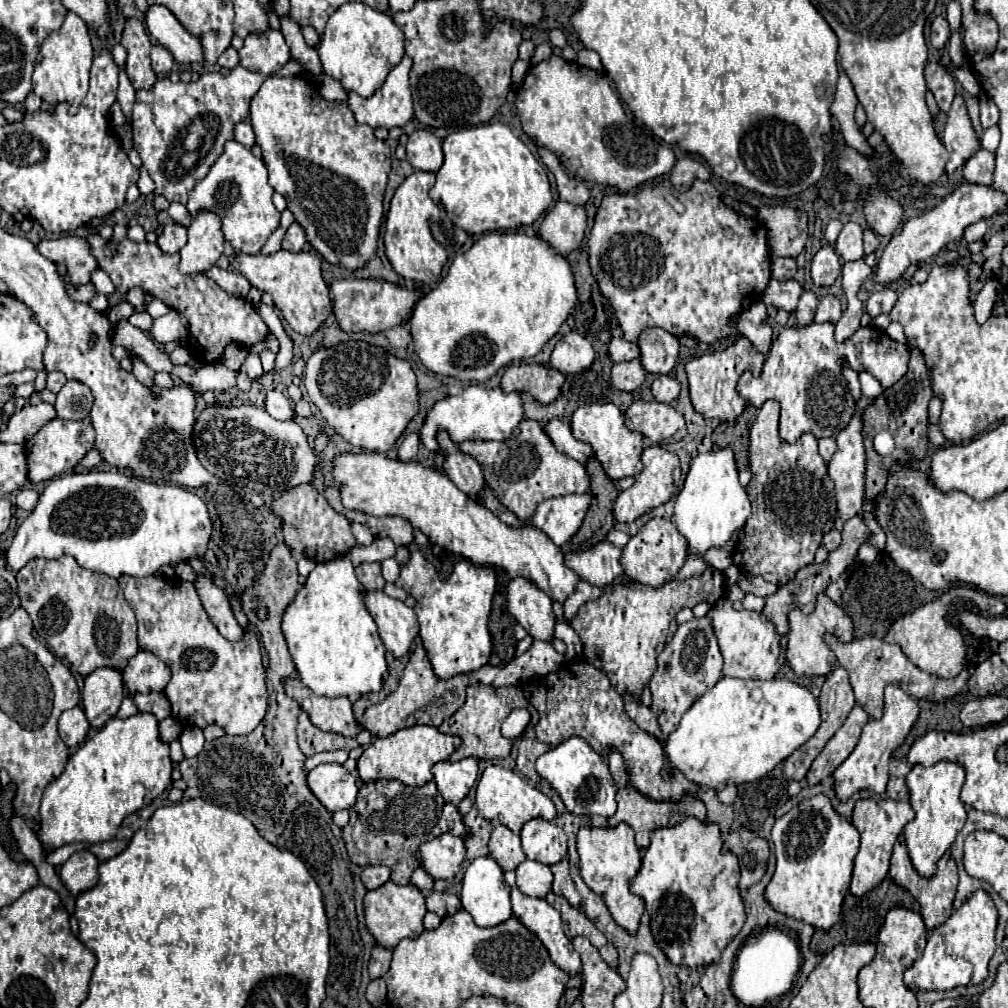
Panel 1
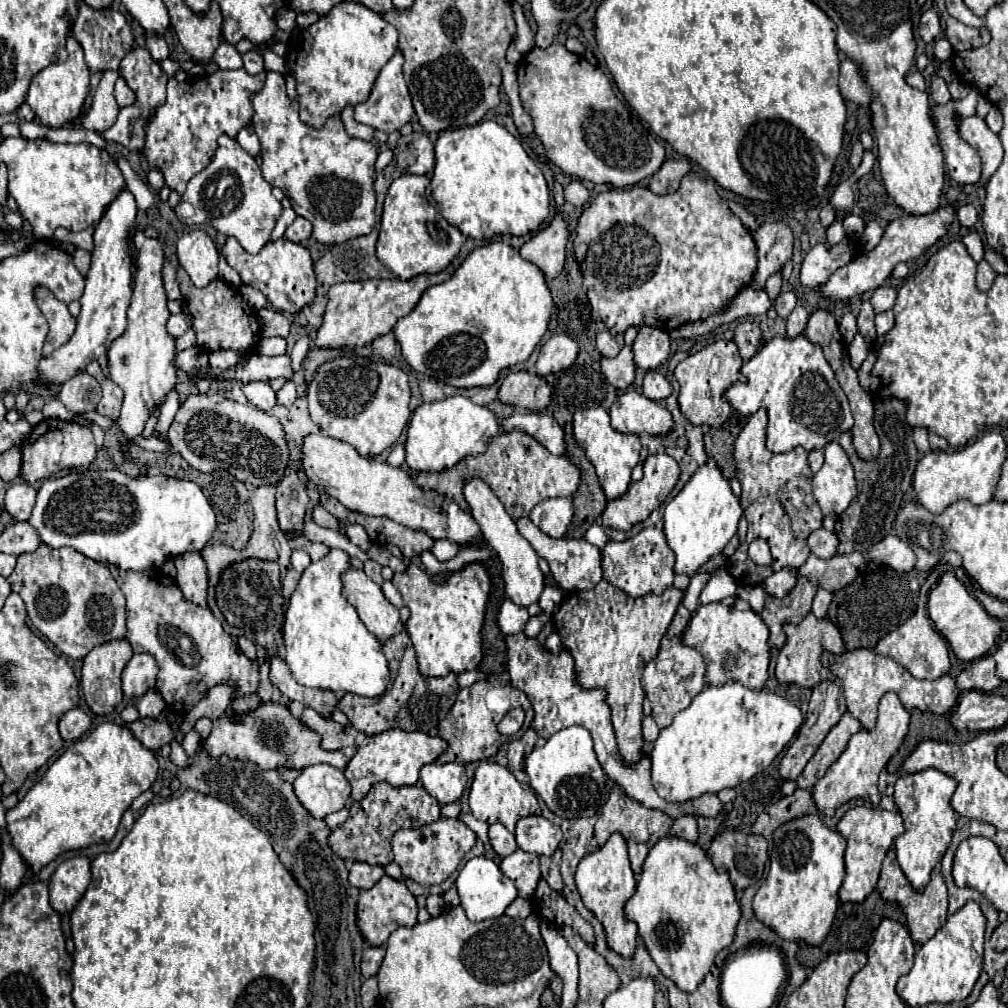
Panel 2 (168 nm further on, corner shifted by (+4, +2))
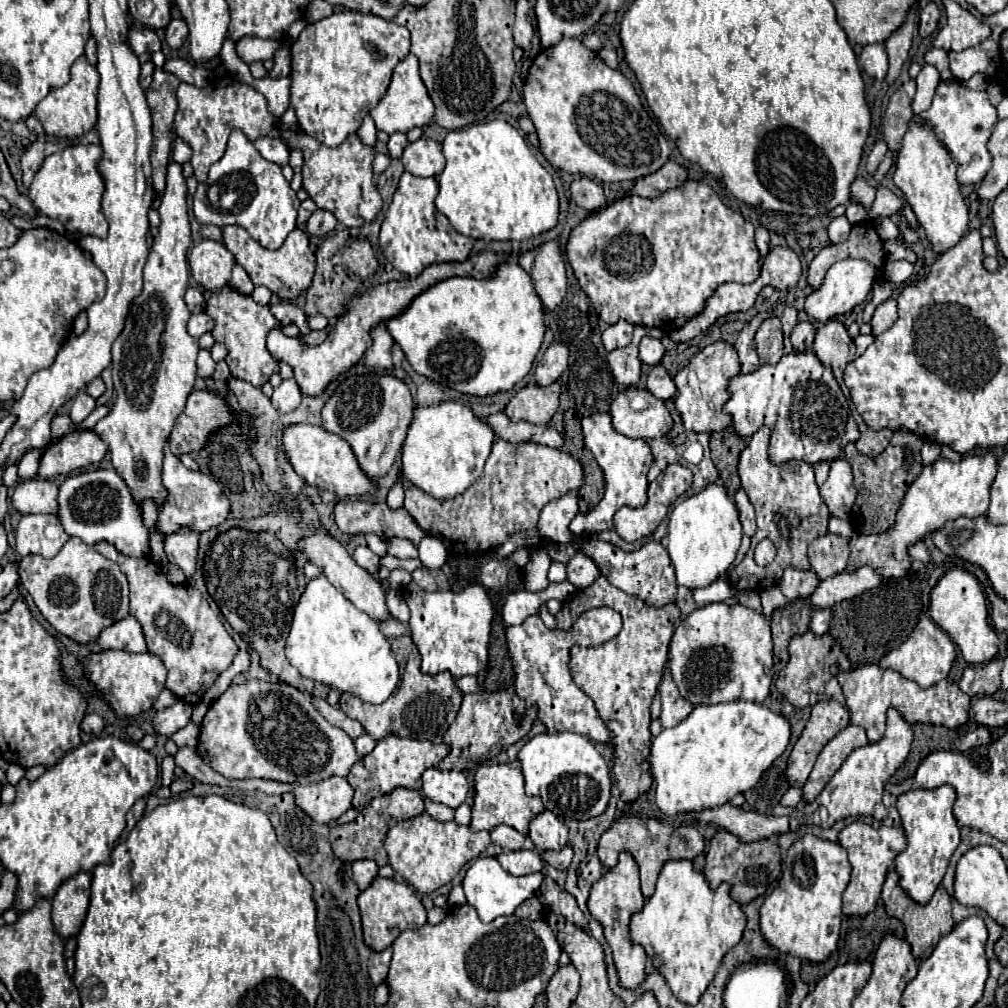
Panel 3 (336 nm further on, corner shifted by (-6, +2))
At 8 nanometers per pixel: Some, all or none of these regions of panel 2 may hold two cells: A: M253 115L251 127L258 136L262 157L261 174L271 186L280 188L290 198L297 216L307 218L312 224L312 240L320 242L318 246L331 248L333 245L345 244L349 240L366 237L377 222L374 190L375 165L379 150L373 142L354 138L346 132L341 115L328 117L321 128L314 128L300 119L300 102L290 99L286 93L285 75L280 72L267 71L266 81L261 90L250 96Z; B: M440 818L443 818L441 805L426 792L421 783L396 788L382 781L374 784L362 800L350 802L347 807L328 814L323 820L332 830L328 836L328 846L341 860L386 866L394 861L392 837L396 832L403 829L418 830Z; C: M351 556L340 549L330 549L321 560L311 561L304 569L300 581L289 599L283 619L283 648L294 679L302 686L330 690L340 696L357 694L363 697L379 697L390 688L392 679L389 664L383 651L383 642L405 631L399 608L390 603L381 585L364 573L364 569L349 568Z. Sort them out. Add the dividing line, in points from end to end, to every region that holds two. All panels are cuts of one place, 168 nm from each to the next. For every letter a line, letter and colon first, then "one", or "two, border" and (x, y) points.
A: one
B: two, border (348, 806), (348, 816), (340, 825), (332, 830)
C: two, border (349, 569), (341, 576), (342, 593), (355, 609), (365, 627), (382, 643)

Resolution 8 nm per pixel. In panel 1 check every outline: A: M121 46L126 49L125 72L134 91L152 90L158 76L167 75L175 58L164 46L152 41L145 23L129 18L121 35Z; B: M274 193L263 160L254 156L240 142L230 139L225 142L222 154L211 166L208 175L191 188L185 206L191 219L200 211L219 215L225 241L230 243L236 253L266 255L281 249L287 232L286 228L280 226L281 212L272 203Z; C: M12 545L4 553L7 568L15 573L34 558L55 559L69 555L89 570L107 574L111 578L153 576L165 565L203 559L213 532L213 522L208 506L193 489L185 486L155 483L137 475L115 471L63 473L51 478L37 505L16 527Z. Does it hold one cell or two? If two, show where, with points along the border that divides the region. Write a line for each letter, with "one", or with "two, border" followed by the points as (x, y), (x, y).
A: two, border (154, 42), (149, 49), (149, 57), (151, 68), (158, 75)
B: two, border (279, 225), (267, 237), (261, 252)
C: one

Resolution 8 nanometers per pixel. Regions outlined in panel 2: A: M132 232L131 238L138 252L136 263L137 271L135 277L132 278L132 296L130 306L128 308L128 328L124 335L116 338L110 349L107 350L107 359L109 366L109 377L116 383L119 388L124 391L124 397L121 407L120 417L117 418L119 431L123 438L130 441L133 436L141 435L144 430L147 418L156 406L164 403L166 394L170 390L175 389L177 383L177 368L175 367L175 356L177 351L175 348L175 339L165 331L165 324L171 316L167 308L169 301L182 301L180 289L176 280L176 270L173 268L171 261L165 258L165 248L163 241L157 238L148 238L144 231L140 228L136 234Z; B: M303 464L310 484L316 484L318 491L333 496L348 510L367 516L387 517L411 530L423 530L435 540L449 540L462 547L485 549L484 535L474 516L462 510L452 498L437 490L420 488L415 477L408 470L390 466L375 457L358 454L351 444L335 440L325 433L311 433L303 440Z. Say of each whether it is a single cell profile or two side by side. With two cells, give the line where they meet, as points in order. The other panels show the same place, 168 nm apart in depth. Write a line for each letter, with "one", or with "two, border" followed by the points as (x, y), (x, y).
A: two, border (165, 258), (162, 261), (160, 272), (164, 293), (168, 301)
B: one

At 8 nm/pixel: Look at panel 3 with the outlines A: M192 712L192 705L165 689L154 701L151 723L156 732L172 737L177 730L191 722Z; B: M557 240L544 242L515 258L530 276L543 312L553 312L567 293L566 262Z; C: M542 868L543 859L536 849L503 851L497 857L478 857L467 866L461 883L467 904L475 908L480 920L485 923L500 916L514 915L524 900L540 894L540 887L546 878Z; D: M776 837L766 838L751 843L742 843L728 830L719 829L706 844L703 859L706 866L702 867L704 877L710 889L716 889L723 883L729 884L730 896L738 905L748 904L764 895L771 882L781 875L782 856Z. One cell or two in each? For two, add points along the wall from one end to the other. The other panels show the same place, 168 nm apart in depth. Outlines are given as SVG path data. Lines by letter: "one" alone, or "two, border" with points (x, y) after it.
A: two, border (179, 699), (168, 707), (152, 711)
B: one
C: two, border (497, 857), (497, 861), (513, 875), (525, 875), (534, 871), (541, 871)
D: one

